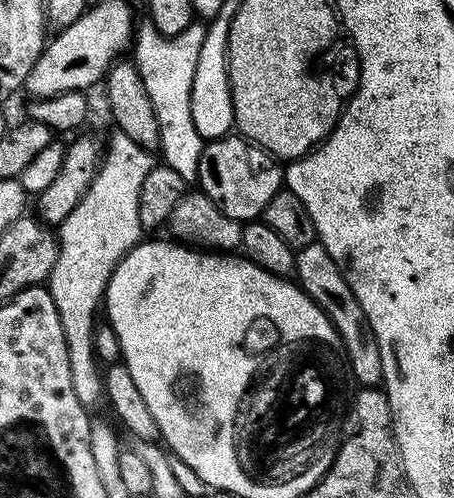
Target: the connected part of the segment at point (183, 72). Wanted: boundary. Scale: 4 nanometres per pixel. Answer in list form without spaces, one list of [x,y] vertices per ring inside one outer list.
[[[143,21],[138,24],[133,35],[133,62],[141,73],[145,93],[149,93],[149,101],[153,101],[153,113],[159,126],[158,150],[163,151],[162,162],[189,185],[199,178],[205,142],[201,133],[197,133],[197,125],[193,125],[191,94],[197,61],[201,57],[201,45],[206,36],[207,27],[199,21],[191,23],[183,33],[176,35],[162,35],[151,22]]]

